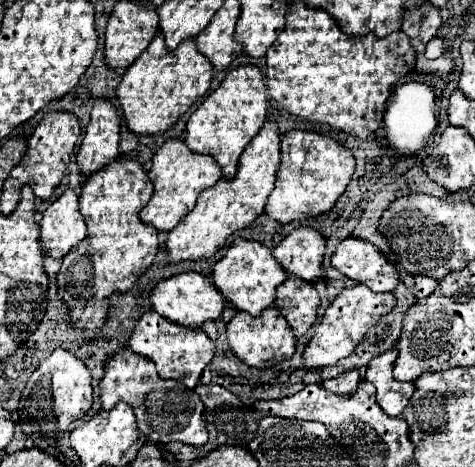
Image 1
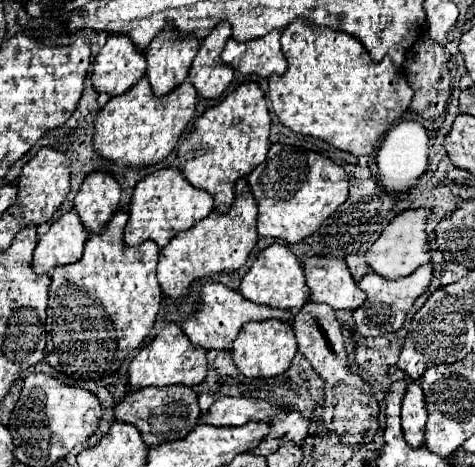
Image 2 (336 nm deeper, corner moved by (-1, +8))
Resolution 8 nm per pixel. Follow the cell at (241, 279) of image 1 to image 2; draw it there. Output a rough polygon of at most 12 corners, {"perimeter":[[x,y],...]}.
{"perimeter":[[284,244],[258,254],[240,282],[256,304],[308,302],[300,260]]}

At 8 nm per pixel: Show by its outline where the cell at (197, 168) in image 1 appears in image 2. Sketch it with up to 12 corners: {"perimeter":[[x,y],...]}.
{"perimeter":[[178,168],[142,178],[124,230],[128,246],[166,246],[214,200]]}

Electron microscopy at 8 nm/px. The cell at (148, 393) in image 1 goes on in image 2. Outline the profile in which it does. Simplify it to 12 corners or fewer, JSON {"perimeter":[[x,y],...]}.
{"perimeter":[[188,386],[128,390],[116,420],[152,446],[188,436],[200,420]]}

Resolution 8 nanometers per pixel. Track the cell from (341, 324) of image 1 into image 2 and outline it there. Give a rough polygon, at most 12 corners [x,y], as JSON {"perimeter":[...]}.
{"perimeter":[[432,264],[386,280],[366,274],[366,300],[352,314],[354,334],[400,330],[428,290]]}

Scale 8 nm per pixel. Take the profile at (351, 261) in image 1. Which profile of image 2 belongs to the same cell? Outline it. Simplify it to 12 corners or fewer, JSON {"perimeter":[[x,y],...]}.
{"perimeter":[[430,210],[398,214],[368,248],[368,266],[398,280],[430,262]]}

